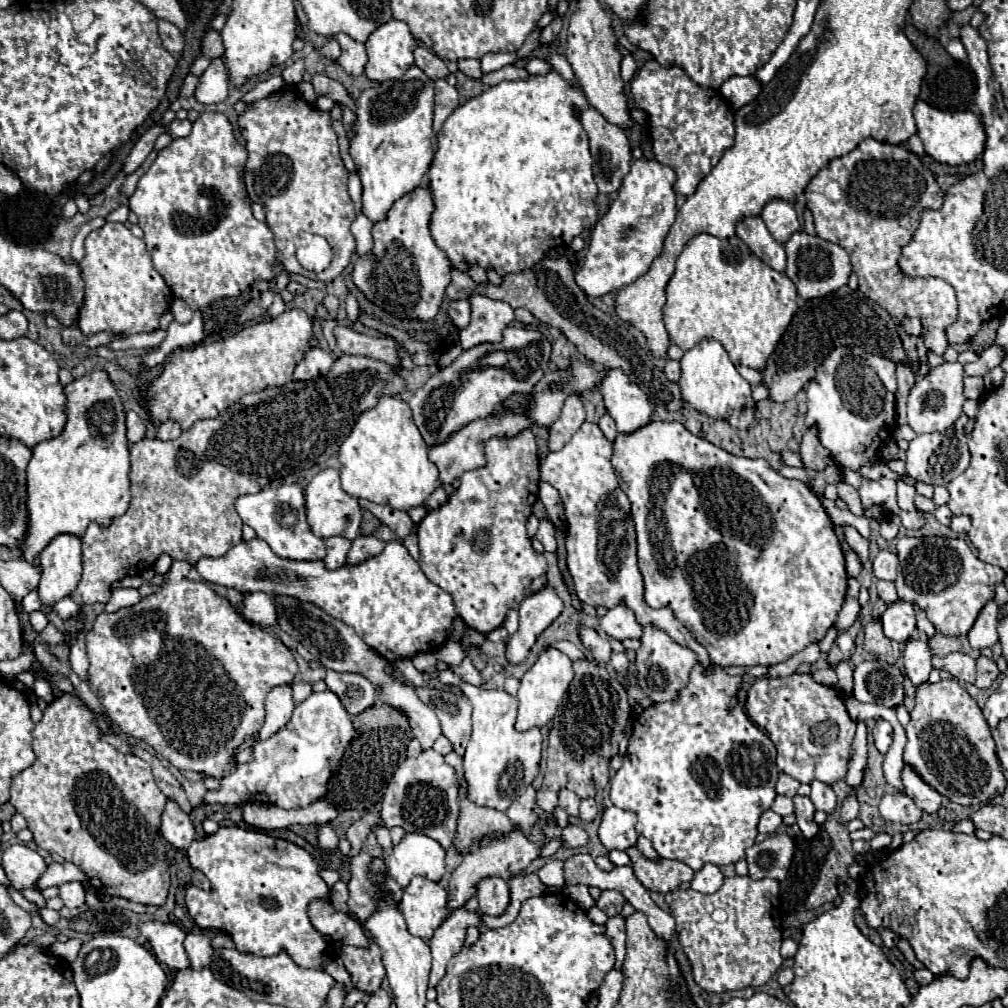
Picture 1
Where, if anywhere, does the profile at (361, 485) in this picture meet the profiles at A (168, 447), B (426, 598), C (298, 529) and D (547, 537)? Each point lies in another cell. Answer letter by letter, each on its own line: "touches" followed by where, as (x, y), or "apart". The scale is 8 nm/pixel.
A: touches (360, 415)
B: apart
C: apart
D: apart

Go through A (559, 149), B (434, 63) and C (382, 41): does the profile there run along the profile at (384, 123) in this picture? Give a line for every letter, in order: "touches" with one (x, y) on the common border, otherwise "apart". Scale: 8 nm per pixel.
A: touches (431, 157)
B: touches (423, 72)
C: touches (395, 79)

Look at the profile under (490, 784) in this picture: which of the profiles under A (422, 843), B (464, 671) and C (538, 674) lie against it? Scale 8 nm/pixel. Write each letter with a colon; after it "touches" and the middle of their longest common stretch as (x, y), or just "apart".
A: apart
B: touches (473, 684)
C: touches (515, 720)

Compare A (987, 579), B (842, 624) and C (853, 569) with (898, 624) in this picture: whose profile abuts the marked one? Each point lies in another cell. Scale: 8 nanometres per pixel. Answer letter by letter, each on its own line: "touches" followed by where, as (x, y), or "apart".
A: touches (905, 601)
B: apart
C: apart

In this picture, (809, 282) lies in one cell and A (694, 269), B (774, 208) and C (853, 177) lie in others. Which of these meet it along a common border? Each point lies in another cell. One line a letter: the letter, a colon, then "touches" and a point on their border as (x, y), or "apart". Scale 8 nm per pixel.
A: touches (792, 283)
B: touches (791, 235)
C: touches (838, 245)

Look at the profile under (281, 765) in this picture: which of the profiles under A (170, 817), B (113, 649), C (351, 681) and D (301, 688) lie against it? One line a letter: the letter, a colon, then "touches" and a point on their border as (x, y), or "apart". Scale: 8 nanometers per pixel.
A: apart
B: touches (230, 773)
C: touches (340, 701)
D: touches (304, 700)

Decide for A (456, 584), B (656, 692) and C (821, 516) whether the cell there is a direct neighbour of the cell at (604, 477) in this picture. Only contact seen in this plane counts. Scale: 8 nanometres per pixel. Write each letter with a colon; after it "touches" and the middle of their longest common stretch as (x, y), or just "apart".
A: touches (539, 470)
B: touches (673, 639)
C: touches (640, 570)

